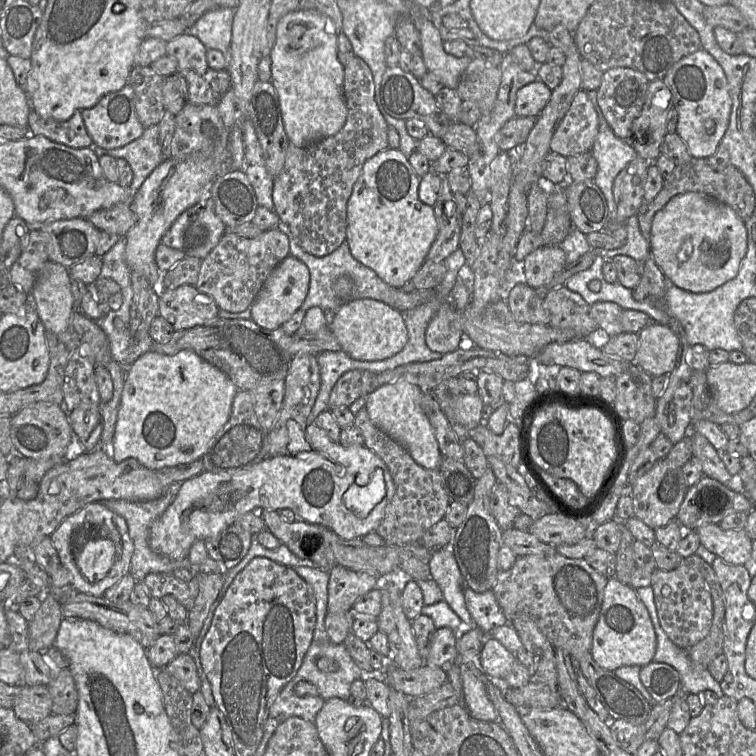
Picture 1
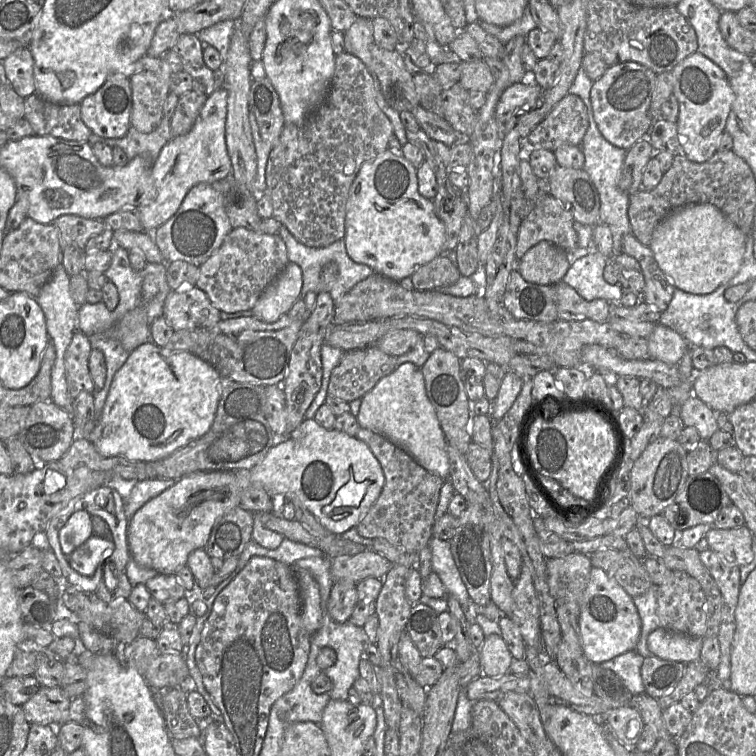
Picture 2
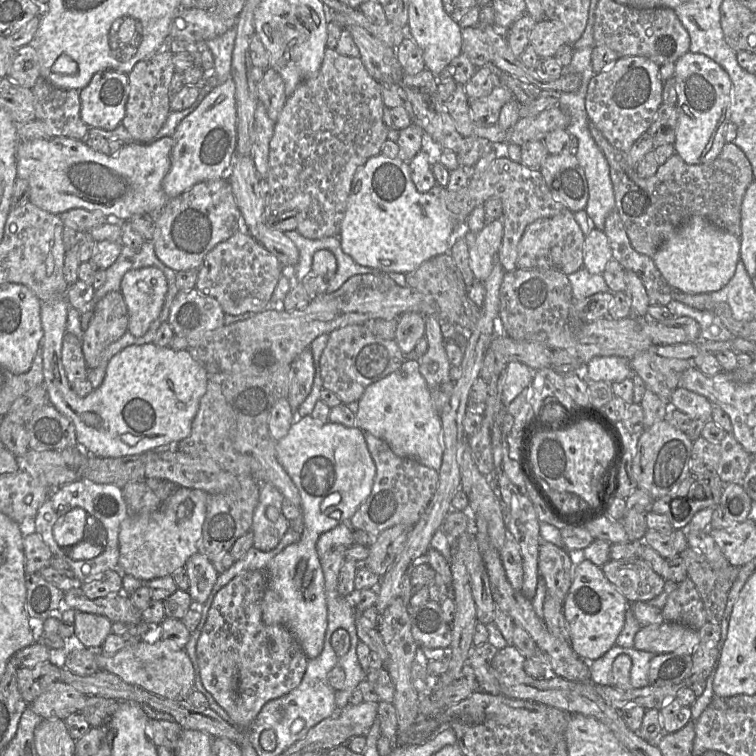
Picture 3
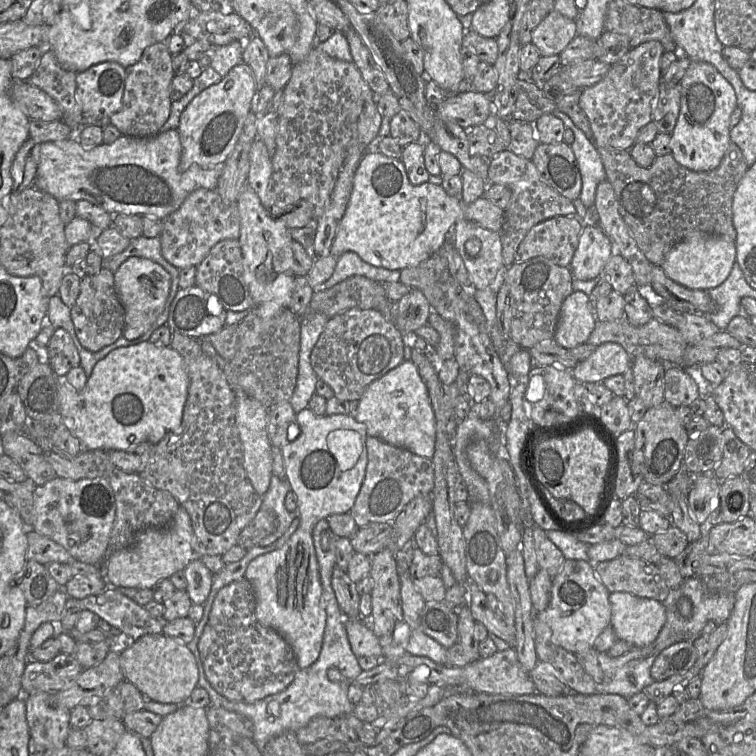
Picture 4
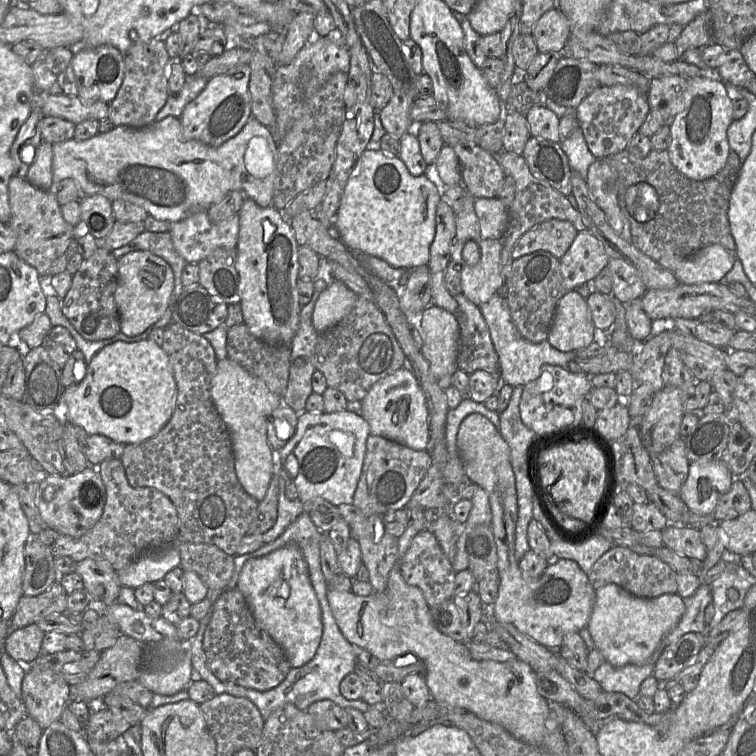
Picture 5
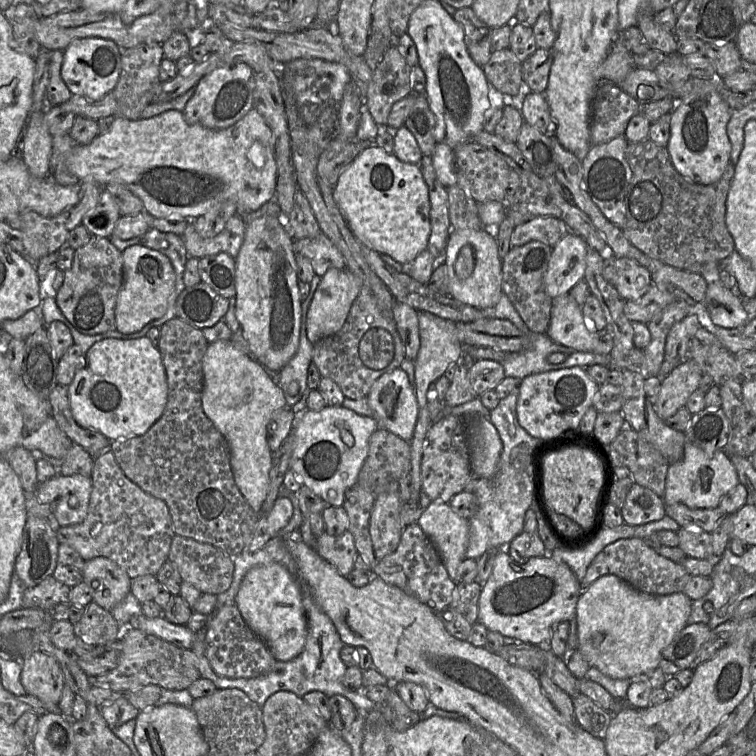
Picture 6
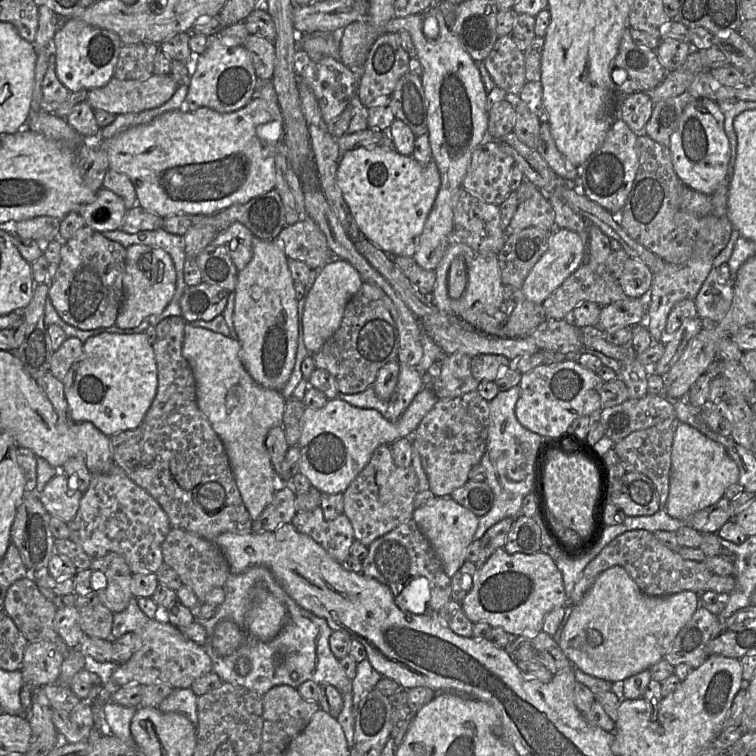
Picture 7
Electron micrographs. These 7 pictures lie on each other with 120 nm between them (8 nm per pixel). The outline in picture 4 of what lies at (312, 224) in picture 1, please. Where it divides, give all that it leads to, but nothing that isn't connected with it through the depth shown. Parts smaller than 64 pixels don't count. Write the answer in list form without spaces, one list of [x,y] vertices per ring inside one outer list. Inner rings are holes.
[[[314,47],[303,61],[293,66],[291,78],[284,88],[283,99],[278,112],[278,133],[276,136],[277,146],[276,151],[272,157],[273,169],[269,182],[269,213],[273,217],[280,215],[287,207],[297,203],[300,200],[307,200],[313,205],[313,220],[317,221],[323,215],[329,204],[330,196],[337,181],[339,171],[346,157],[348,146],[353,139],[357,138],[357,122],[359,116],[363,111],[365,103],[367,101],[372,101],[373,99],[373,91],[363,79],[359,69],[353,62],[345,62],[332,58],[318,47]]]

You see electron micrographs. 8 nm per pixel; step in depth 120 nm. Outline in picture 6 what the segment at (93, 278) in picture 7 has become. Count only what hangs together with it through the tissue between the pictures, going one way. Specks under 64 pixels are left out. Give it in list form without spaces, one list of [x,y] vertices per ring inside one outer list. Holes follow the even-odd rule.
[[[92,235],[88,243],[75,250],[72,267],[69,270],[63,272],[64,272],[64,282],[61,288],[57,291],[55,299],[59,309],[61,310],[63,315],[67,318],[67,320],[79,332],[85,335],[97,335],[97,334],[106,333],[108,331],[116,330],[115,308],[116,308],[118,294],[122,287],[124,279],[123,252],[119,251],[111,243],[110,238]]]

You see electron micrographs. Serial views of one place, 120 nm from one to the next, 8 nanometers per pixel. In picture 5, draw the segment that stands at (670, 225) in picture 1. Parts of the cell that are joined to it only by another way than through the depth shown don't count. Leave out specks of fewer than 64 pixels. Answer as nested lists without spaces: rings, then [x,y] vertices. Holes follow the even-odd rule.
[[[712,244],[693,254],[673,273],[684,284],[720,282],[733,267],[735,257],[723,246]]]

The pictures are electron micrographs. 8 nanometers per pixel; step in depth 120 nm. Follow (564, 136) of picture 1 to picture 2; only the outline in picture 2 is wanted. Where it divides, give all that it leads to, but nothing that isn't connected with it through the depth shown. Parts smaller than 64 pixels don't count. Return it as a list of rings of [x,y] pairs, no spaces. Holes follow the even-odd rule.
[[[568,94],[523,139],[527,151],[547,149],[554,152],[563,144],[580,146],[589,127],[587,108],[577,95]]]

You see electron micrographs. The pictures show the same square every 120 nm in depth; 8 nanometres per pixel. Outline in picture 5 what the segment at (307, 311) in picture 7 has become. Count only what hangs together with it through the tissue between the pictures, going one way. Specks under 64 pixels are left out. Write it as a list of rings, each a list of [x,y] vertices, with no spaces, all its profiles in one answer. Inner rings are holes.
[[[333,281],[319,295],[312,316],[318,333],[325,332],[339,323],[354,307],[358,296],[344,283]]]

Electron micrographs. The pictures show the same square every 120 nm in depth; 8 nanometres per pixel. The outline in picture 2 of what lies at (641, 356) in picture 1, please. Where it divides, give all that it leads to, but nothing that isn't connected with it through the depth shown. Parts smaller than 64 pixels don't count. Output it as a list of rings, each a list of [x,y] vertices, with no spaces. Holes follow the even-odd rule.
[[[655,324],[647,338],[647,345],[650,358],[669,365],[677,365],[689,349],[688,342],[682,336],[661,324]]]

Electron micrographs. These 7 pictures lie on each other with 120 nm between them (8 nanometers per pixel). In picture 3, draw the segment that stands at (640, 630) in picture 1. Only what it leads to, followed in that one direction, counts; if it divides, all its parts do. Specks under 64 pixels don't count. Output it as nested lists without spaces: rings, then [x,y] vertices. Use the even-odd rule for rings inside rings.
[[[584,559],[573,565],[573,580],[563,602],[570,630],[570,646],[583,659],[597,660],[616,645],[630,602],[605,577],[601,567]]]

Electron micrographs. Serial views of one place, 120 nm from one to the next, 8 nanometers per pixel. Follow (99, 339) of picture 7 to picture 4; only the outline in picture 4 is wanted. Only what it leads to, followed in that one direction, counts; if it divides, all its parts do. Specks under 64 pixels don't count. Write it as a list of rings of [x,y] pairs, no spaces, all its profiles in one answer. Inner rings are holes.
[[[148,340],[112,350],[96,363],[81,391],[77,391],[65,376],[58,376],[59,413],[87,450],[128,450],[141,443],[156,444],[180,427],[189,383],[182,356],[170,346],[159,346]]]

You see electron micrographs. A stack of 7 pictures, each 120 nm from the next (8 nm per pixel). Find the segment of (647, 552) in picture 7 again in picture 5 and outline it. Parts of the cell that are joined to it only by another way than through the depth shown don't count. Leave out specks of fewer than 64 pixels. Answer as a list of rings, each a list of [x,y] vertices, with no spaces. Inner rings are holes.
[[[612,546],[587,573],[595,590],[613,583],[639,598],[656,598],[663,594],[676,594],[677,572],[656,556],[642,555],[624,546]]]

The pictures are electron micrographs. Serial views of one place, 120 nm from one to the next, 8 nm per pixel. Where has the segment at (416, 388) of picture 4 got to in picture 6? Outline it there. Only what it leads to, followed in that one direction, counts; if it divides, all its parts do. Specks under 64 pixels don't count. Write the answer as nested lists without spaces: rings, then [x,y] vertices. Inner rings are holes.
[[[396,368],[379,377],[367,395],[379,428],[411,442],[419,414],[416,393],[407,373]]]

